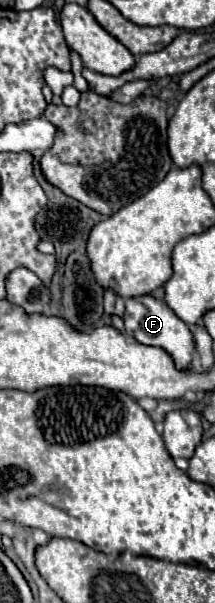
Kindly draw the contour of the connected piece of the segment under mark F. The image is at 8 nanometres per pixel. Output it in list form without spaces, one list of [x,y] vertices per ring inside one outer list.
[[[150,295],[128,299],[126,313],[124,313],[124,325],[126,325],[126,335],[130,335],[134,341],[138,341],[142,345],[164,349],[172,357],[178,371],[190,369],[190,365],[194,361],[194,349],[196,349],[192,329],[184,321],[180,321],[176,317],[176,313],[172,309],[168,309],[168,305],[164,301],[158,301]]]

